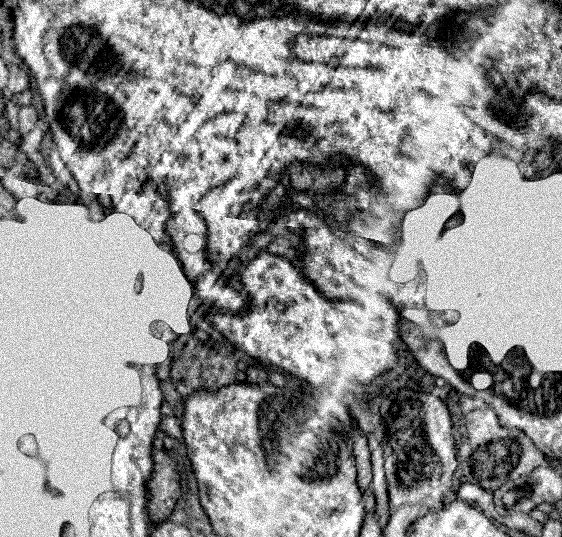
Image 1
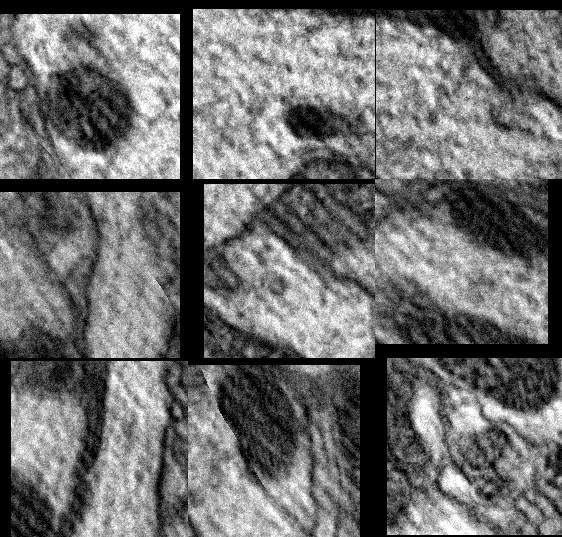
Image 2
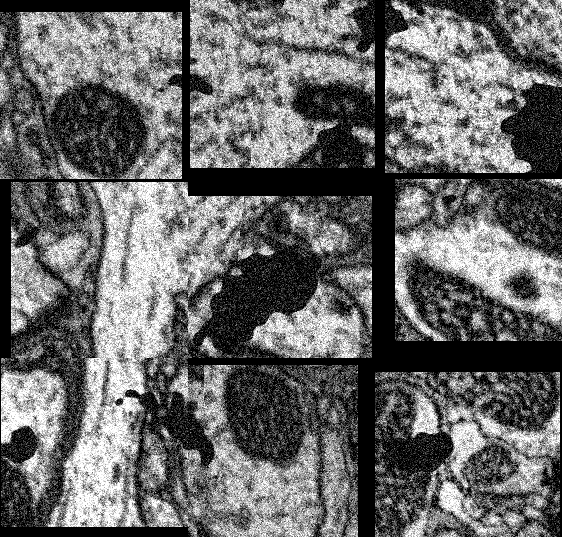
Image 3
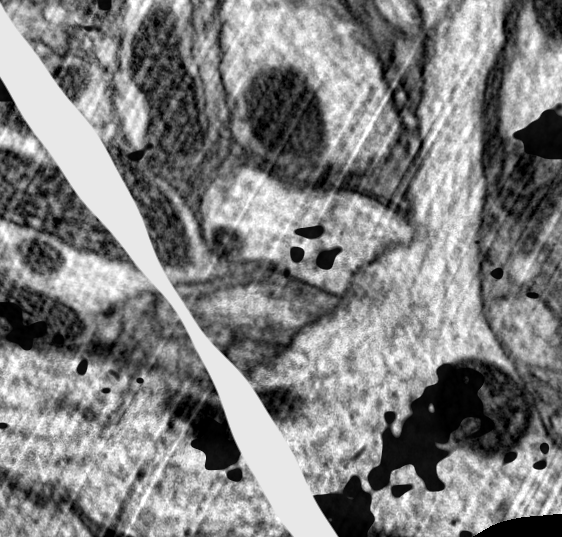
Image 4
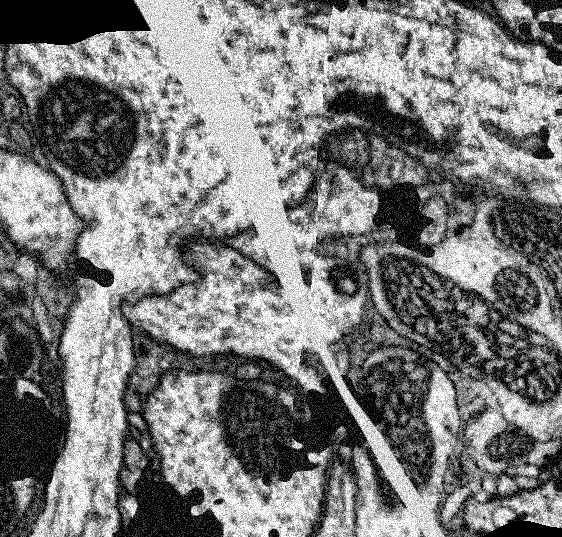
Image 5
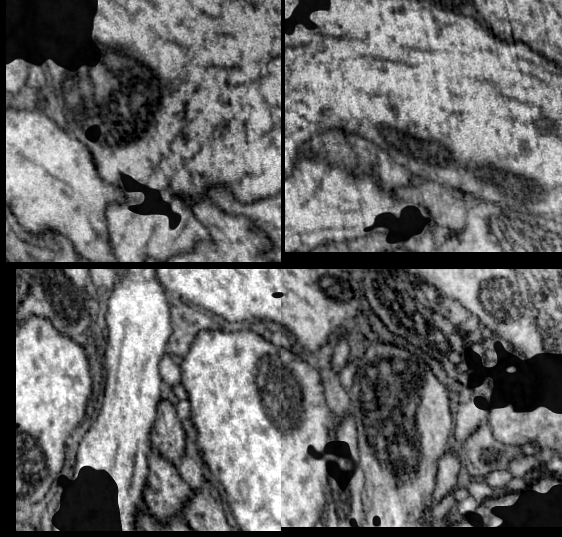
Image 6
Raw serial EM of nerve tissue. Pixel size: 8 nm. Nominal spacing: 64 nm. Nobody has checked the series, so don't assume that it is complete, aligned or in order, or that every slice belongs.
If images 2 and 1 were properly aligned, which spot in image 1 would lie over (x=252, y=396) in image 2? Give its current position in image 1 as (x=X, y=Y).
(x=288, y=414)

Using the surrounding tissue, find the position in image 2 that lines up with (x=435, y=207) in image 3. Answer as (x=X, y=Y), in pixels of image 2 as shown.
(x=390, y=210)

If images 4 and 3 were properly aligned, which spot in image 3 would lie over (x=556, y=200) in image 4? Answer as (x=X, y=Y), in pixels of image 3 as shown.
(x=21, y=318)

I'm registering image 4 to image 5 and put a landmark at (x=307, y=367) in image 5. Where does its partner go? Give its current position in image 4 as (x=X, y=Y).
(x=251, y=155)

